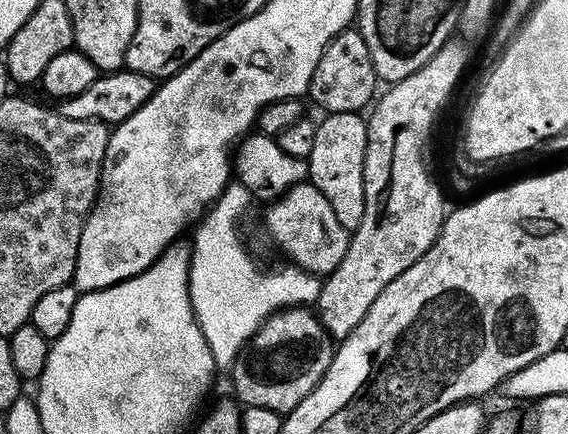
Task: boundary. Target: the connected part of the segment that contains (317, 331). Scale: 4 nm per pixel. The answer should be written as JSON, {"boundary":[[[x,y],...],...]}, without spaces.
{"boundary":[[[294,306],[276,311],[254,332],[247,346],[231,366],[232,382],[236,385],[235,397],[244,406],[270,408],[287,416],[294,407],[310,396],[330,368],[334,353],[333,339],[324,331],[319,317],[311,309]]]}

